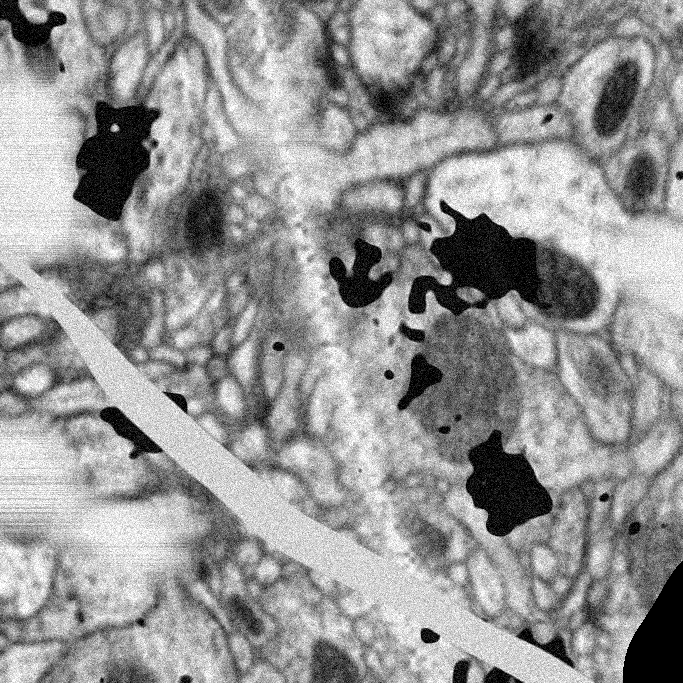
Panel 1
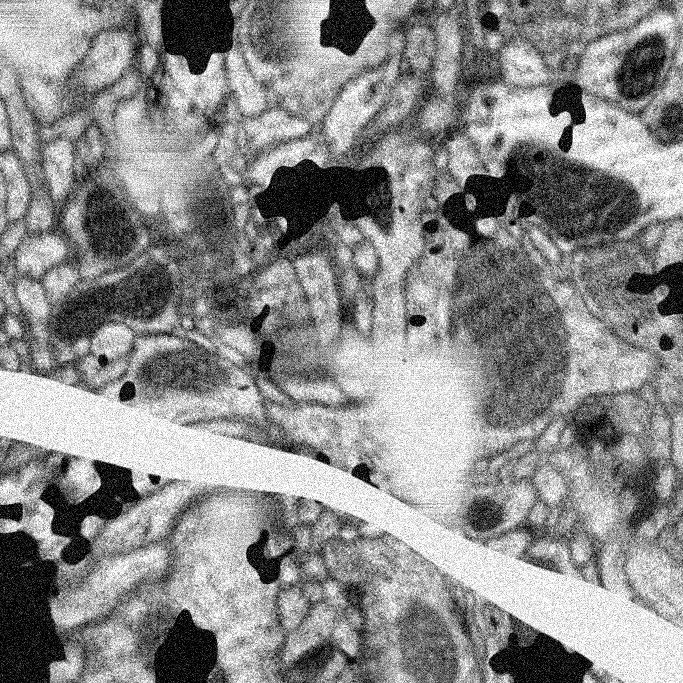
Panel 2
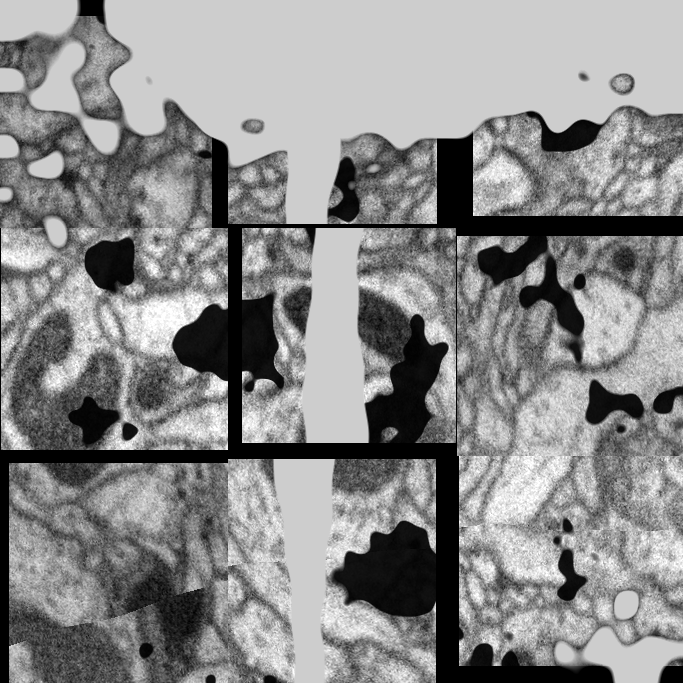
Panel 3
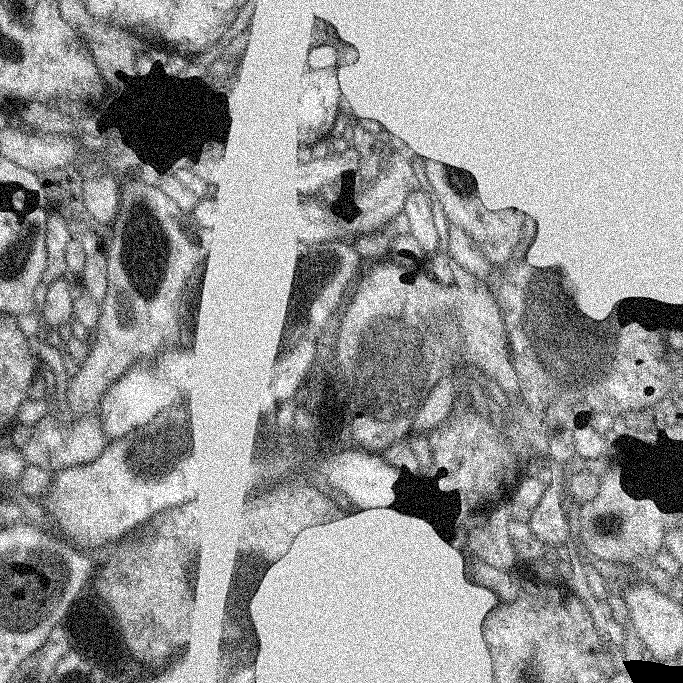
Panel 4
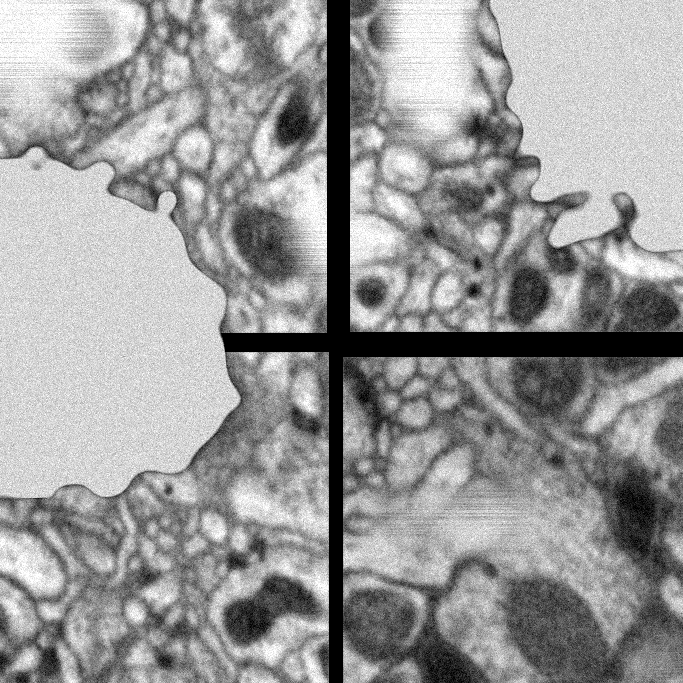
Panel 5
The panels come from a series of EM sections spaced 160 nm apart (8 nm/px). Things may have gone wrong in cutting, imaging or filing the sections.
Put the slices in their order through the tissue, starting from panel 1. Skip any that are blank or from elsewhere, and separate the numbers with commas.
1, 2, 4, 5, 3

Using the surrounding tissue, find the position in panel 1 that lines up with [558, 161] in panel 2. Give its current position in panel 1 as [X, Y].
[529, 233]

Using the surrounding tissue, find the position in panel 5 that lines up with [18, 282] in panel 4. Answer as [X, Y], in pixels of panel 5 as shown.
[381, 306]

